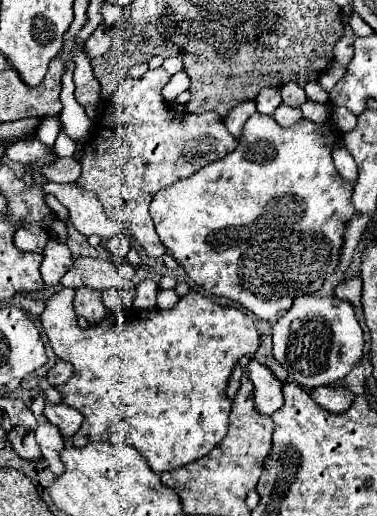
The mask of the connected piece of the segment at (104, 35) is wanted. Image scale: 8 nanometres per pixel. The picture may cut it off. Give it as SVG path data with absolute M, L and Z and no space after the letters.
M103 24L99 25L85 42L85 50L91 58L105 54L105 50L109 50L109 46L111 46L109 28Z

